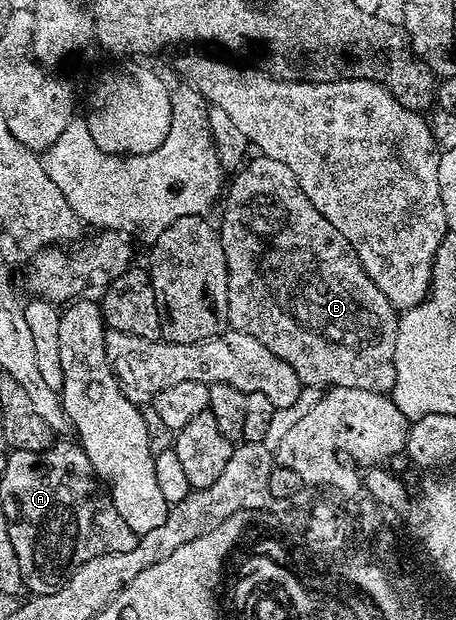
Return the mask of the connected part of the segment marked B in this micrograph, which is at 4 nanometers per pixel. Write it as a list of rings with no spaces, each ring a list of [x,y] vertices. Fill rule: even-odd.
[[[265,155],[255,158],[250,160],[233,177],[232,184],[230,184],[231,179],[227,184],[226,194],[222,199],[224,212],[220,215],[220,223],[218,222],[220,244],[226,253],[226,269],[228,270],[227,326],[231,330],[246,333],[260,341],[262,345],[266,345],[266,349],[270,349],[270,353],[274,353],[274,357],[280,357],[282,361],[286,361],[286,365],[290,365],[290,369],[294,369],[294,373],[298,373],[301,384],[317,389],[349,387],[350,389],[366,389],[381,393],[391,392],[394,385],[392,357],[396,340],[398,308],[388,300],[386,293],[382,293],[382,289],[378,289],[378,285],[374,285],[374,281],[370,281],[366,269],[356,259],[356,252],[340,236],[338,229],[334,229],[334,225],[330,225],[330,221],[326,221],[326,217],[322,217],[322,213],[318,213],[318,209],[314,209],[314,205],[310,205],[310,197],[306,197],[306,193],[302,193],[294,173],[290,173],[290,169],[286,165],[282,165],[282,161],[274,161]]]

